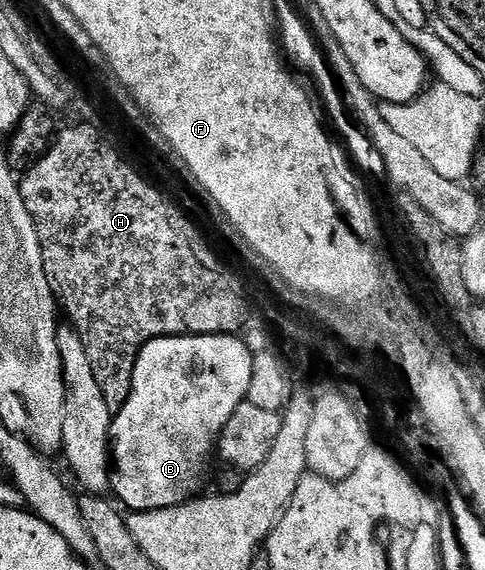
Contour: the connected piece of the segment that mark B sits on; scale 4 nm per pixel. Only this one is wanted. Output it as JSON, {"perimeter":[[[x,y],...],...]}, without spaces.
{"perimeter":[[[215,333],[213,337],[157,337],[140,351],[128,399],[110,423],[112,473],[122,485],[142,485],[141,508],[167,509],[182,505],[199,492],[206,464],[216,453],[218,436],[250,395],[255,354],[238,335]]]}

